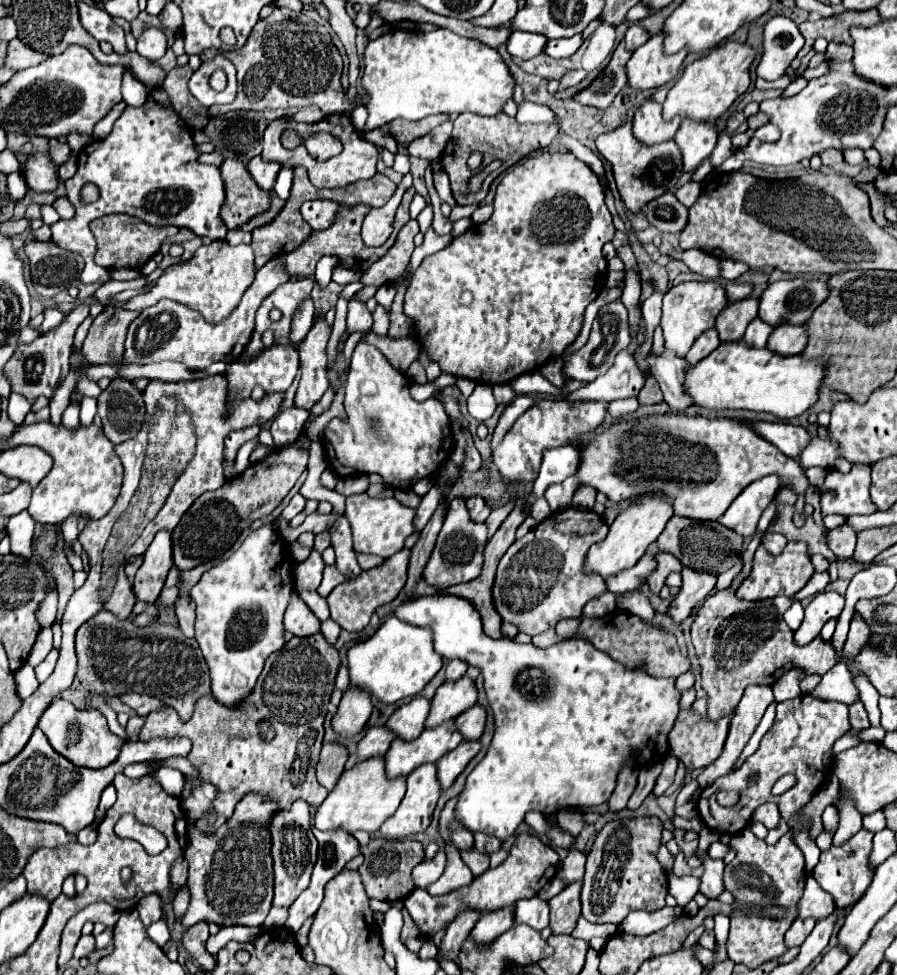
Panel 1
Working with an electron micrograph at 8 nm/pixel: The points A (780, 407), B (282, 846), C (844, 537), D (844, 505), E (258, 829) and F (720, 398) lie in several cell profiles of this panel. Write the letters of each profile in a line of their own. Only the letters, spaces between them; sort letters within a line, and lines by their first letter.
A F
B
C
D
E

